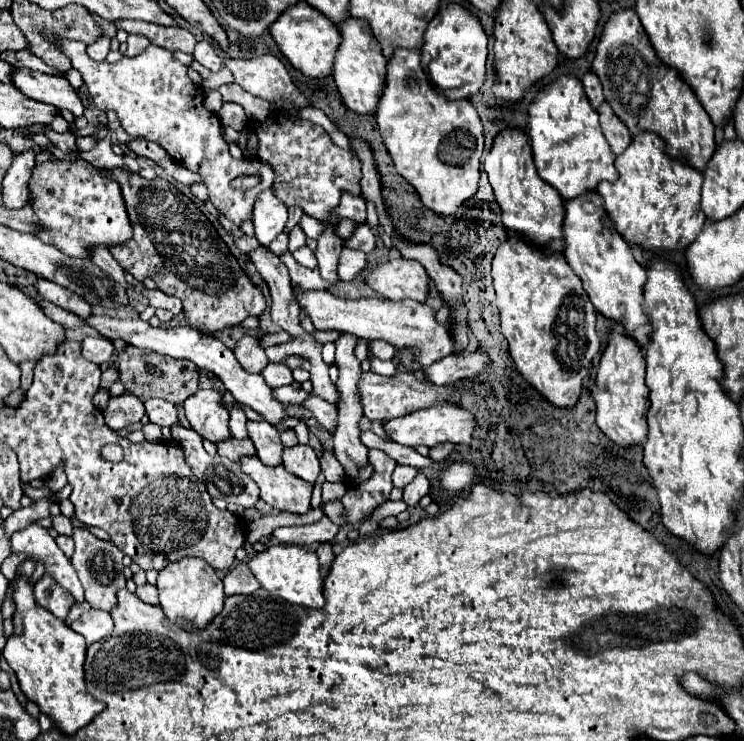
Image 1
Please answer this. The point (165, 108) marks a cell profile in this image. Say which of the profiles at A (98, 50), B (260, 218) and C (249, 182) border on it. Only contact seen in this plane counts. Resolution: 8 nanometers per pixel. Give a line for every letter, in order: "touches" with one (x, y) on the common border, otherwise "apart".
A: touches (92, 57)
B: touches (256, 199)
C: touches (249, 188)

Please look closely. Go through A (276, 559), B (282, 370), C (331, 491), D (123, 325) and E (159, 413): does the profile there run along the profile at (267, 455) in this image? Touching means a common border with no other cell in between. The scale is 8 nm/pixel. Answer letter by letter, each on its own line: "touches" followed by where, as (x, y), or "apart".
A: apart
B: apart
C: apart
D: touches (268, 422)
E: apart

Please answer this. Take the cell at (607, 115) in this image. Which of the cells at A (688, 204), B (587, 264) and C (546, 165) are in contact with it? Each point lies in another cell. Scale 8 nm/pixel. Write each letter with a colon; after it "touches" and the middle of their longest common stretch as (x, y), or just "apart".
A: touches (625, 148)
B: apart
C: touches (604, 133)

